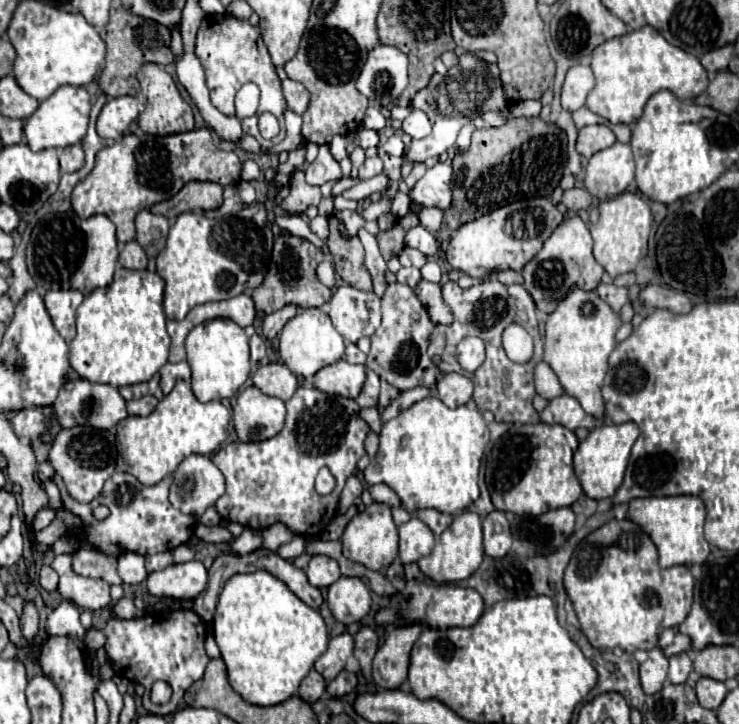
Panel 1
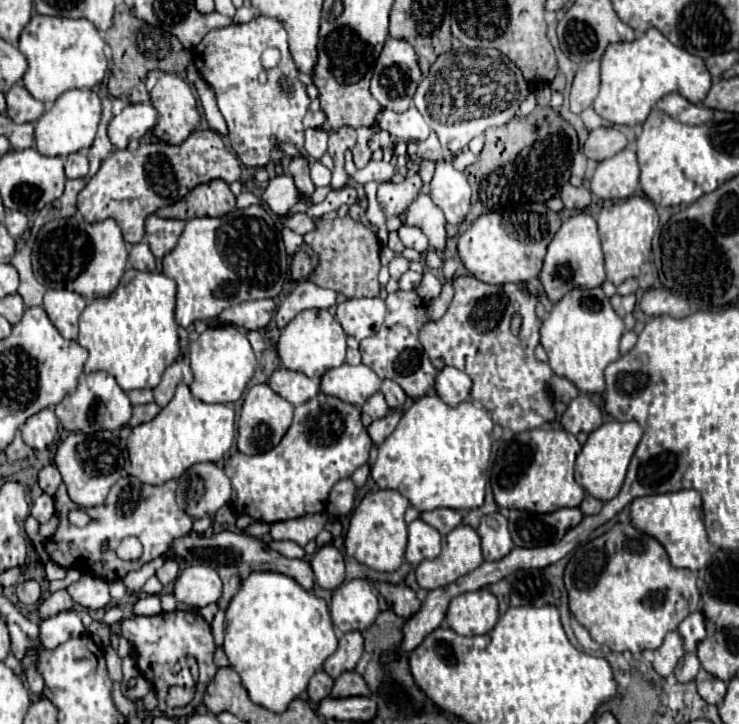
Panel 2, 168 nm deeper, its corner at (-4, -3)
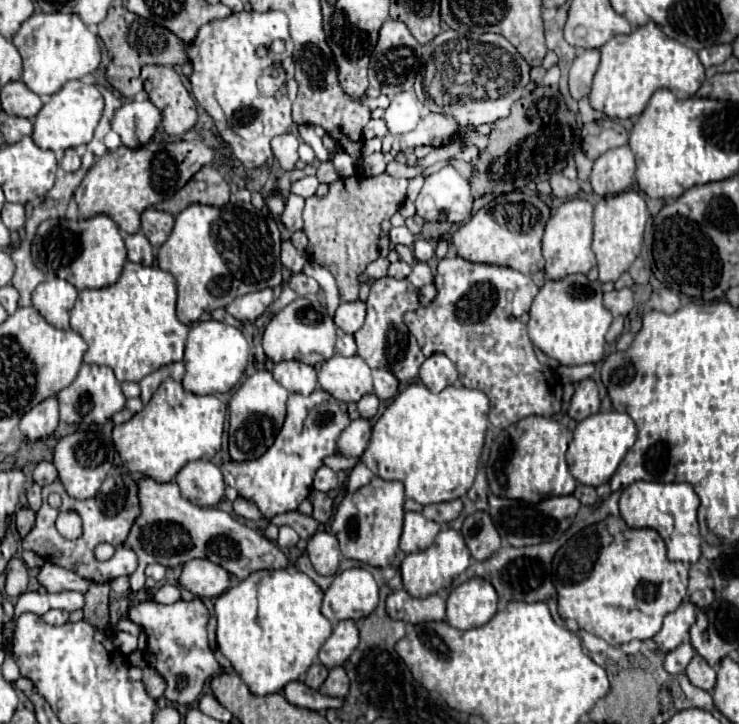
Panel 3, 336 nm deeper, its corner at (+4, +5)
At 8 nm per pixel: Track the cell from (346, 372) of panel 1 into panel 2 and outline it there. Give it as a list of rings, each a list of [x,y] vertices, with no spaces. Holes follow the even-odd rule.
[[[342,363],[340,367],[324,373],[320,389],[322,393],[338,397],[344,403],[362,407],[364,401],[368,401],[368,397],[372,397],[380,389],[380,379],[370,367],[362,363],[356,367]]]

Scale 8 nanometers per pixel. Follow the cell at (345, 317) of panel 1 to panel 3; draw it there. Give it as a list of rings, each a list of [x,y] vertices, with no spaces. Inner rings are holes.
[[[356,299],[352,303],[340,303],[333,317],[336,323],[336,343],[344,335],[352,335],[362,327],[366,317],[366,303]]]

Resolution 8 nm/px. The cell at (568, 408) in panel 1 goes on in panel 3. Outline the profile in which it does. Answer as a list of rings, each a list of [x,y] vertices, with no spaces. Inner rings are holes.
[[[584,379],[576,385],[576,391],[572,395],[568,415],[576,421],[582,421],[584,417],[590,417],[598,413],[600,409],[600,397],[598,397],[598,387],[592,379]]]

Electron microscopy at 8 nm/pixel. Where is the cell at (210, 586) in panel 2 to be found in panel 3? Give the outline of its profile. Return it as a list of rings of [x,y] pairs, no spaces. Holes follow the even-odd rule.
[[[192,559],[184,563],[178,583],[194,597],[218,597],[230,587],[230,573],[218,565],[212,565],[212,561]]]

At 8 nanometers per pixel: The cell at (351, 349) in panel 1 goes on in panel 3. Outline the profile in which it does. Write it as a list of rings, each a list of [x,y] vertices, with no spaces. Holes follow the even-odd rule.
[[[344,335],[338,339],[336,343],[336,351],[344,357],[350,357],[350,355],[356,355],[356,343],[354,343],[354,337],[352,335]]]

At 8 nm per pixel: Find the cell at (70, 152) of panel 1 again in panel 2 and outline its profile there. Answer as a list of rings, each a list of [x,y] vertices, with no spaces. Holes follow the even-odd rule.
[[[72,153],[64,159],[64,167],[68,179],[78,179],[88,173],[88,159],[84,153]]]

